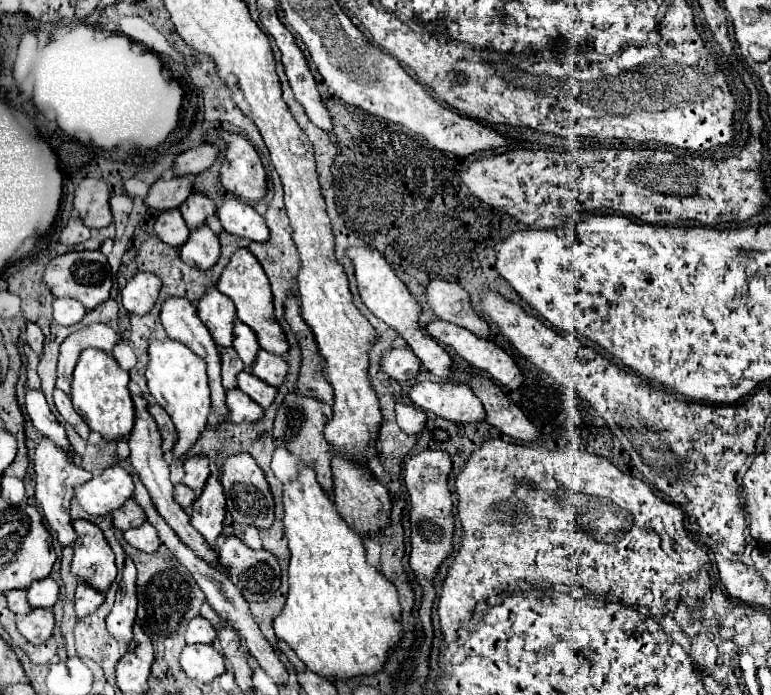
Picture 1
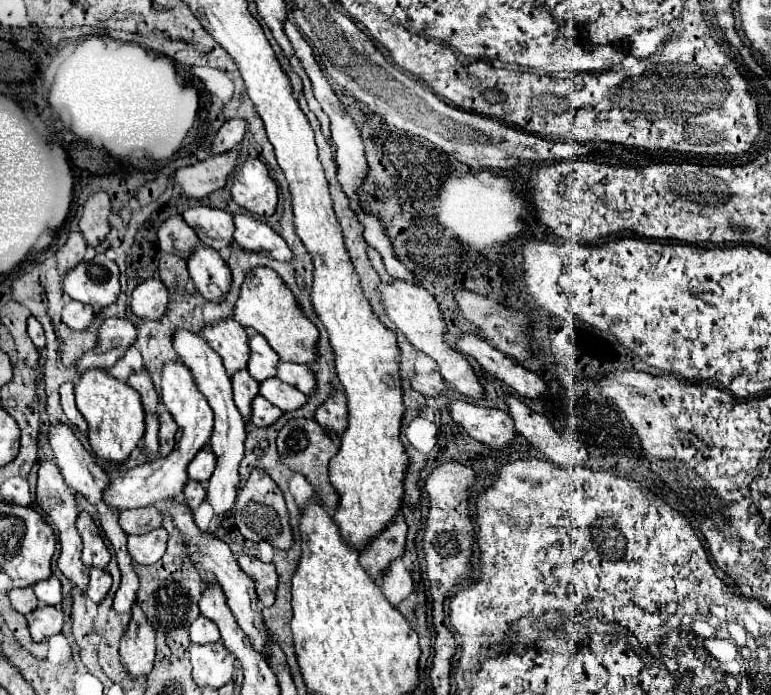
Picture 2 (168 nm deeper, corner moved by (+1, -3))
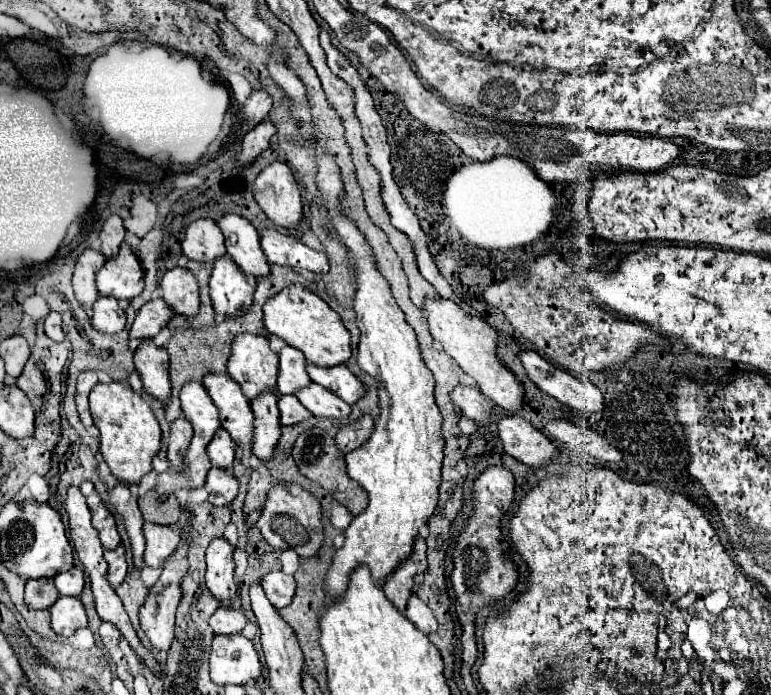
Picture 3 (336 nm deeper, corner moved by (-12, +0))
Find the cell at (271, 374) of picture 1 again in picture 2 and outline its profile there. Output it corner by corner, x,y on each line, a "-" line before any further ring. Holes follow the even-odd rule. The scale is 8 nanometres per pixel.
281,363
277,367
277,379
297,387
305,395
313,395
317,389
317,377
309,365
299,363

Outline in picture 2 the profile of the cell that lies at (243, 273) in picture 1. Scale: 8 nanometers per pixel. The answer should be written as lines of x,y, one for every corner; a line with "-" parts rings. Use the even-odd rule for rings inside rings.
257,267
247,275
233,317
243,327
253,327
255,331
259,331
267,339
267,343
279,353
281,361
309,365
317,359
319,329
305,317
303,309
293,297
293,291
281,281
281,277
273,269

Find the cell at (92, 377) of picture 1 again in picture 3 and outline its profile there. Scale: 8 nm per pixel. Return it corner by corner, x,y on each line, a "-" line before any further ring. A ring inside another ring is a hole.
112,380
92,388
90,412
100,430
100,452
110,472
126,484
138,484
140,478
152,470
150,462
160,450
160,426
146,398
140,392
134,392
128,384

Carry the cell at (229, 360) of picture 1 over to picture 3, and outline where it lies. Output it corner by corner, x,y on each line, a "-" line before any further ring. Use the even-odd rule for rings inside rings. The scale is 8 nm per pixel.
264,390
252,402
252,410
254,410
254,444
252,444
252,452
254,452
254,456
258,460
270,458
270,454
274,452
274,446
278,442
280,418
278,418
276,400
278,400
276,392

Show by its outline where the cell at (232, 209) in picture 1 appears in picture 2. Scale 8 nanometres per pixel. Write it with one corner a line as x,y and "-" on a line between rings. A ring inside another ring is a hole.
235,215
235,243
247,251
267,253
277,261
293,259
293,251
289,249
285,239
267,223
253,219
251,215

